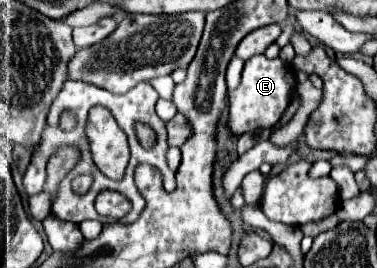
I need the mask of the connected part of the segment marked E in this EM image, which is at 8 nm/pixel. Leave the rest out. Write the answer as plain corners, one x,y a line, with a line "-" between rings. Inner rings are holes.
262,54
252,56
244,66
240,86
228,94
228,102
230,102
230,122
228,124
230,124
232,134
240,136
256,128
272,128
280,120
286,106
290,104
294,86
296,86
294,74
292,70
288,70
288,66
280,58
268,60

